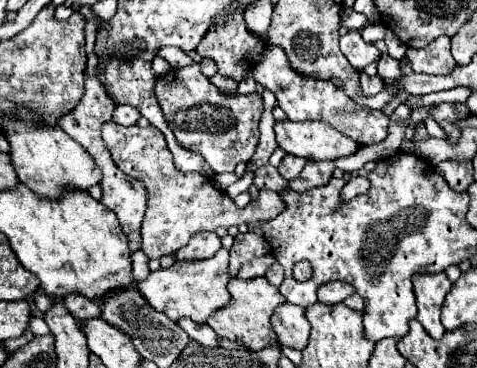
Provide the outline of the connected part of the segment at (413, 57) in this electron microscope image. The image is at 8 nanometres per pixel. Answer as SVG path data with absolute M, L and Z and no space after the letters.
M442 35L428 43L422 49L408 47L406 49L406 61L412 65L416 73L432 73L432 75L448 75L456 61L450 55L450 37Z

